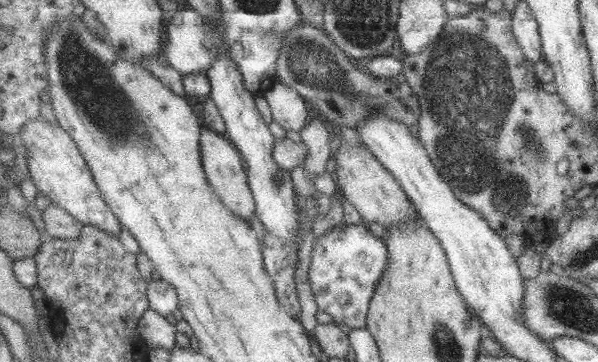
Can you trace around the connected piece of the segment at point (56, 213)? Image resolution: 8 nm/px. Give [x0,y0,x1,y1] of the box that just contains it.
[44,203,86,239]

